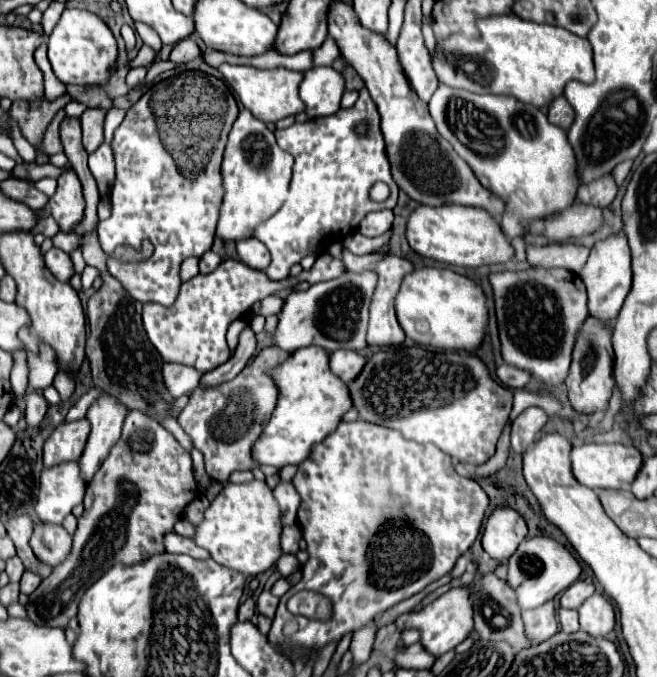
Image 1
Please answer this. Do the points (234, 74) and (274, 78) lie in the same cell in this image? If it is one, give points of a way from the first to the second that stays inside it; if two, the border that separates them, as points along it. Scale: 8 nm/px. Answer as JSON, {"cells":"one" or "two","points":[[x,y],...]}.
{"cells":"one","points":[[253,78]]}

